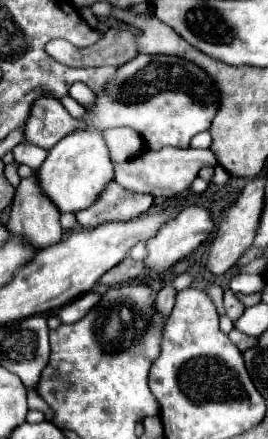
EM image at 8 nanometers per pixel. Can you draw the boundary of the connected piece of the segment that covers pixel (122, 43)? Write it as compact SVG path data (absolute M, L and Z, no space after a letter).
M110 28L94 46L90 48L74 48L66 40L50 40L46 44L46 52L68 66L88 68L88 66L122 66L122 62L132 60L136 50L136 36L130 30Z

